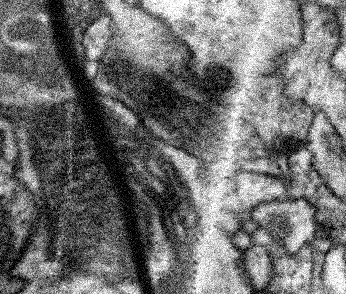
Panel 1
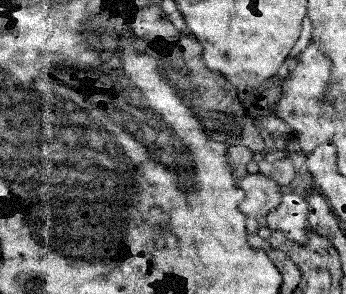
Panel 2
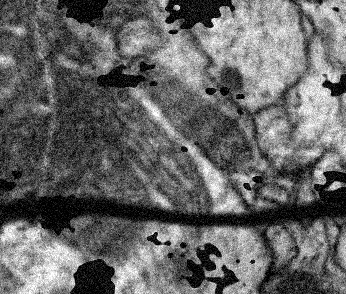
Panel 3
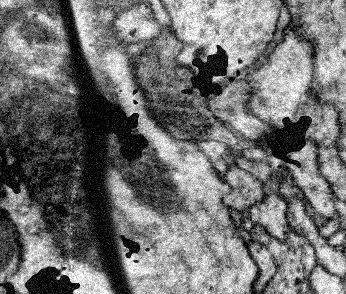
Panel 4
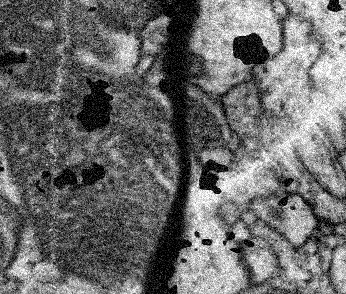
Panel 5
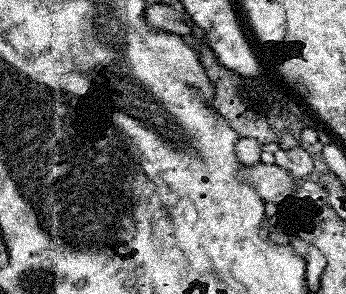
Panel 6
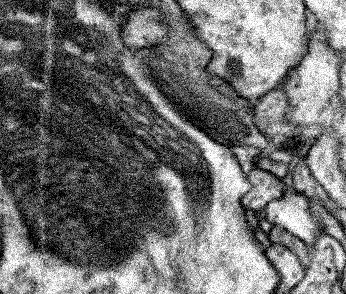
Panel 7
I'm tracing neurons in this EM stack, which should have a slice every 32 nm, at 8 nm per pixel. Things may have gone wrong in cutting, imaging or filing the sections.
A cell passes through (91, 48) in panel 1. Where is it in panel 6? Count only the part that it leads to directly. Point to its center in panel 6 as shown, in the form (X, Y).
(166, 17)

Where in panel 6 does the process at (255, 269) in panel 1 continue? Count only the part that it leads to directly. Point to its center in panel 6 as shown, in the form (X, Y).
(315, 264)

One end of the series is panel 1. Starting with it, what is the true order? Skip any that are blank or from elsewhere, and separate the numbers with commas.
1, 5, 3, 7, 4, 2, 6

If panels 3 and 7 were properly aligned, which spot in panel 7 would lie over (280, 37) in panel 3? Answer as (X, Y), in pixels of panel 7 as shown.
(284, 26)

